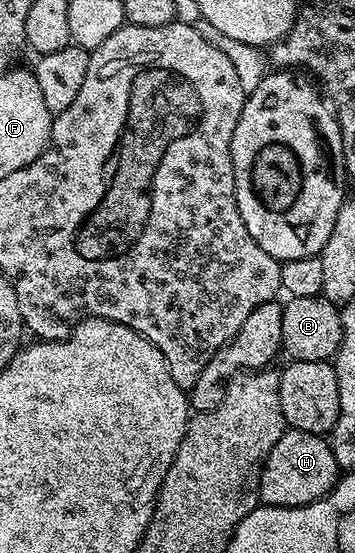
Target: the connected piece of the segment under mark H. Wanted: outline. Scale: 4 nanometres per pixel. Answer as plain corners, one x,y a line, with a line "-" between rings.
286,429
261,470
259,499
267,507
302,507
325,498
338,478
333,444
325,435

